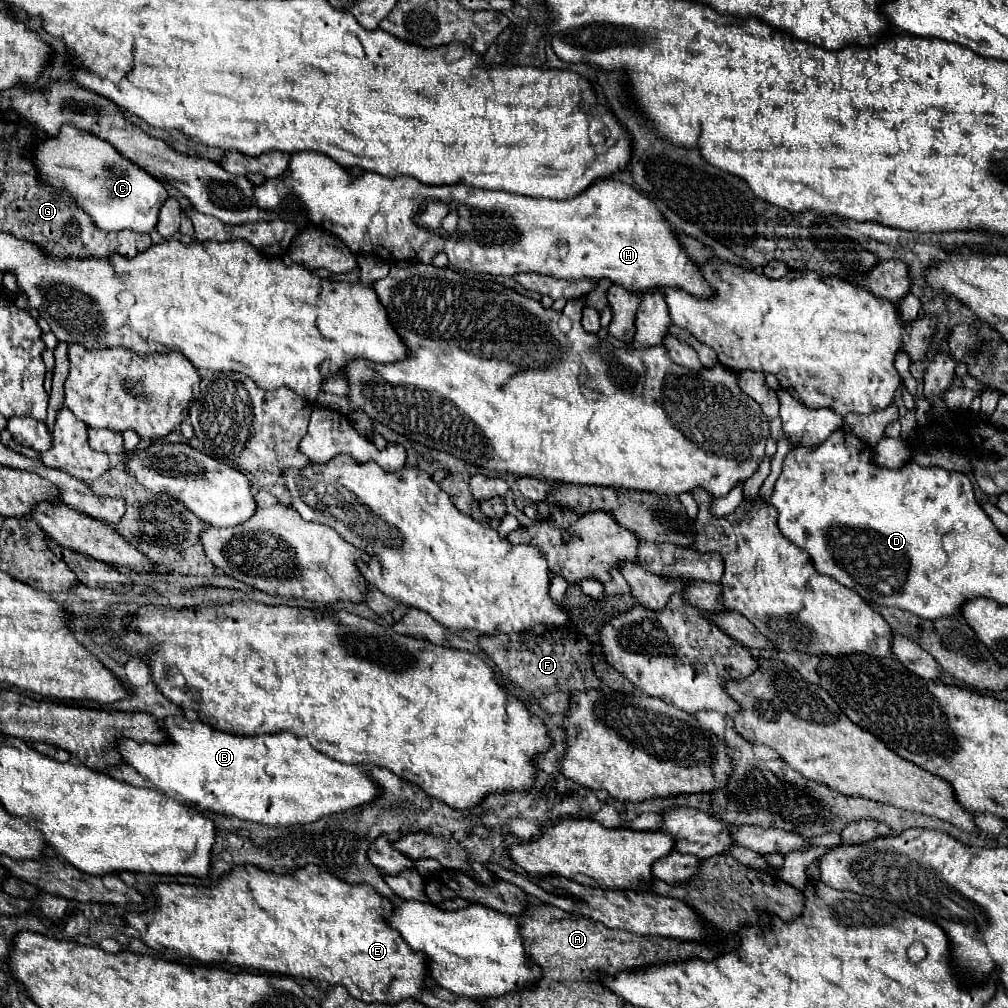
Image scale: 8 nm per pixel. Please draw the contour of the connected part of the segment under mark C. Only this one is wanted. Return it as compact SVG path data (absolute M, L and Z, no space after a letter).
M63 125L59 137L49 137L47 141L43 141L43 145L35 145L35 165L39 169L39 177L47 179L49 185L55 185L55 189L67 189L103 231L131 229L137 233L151 233L157 225L159 209L167 199L167 189L159 181L151 179L149 173L143 173L143 169L131 165L131 161L127 161L113 145L101 141L93 133L79 131L71 125Z

